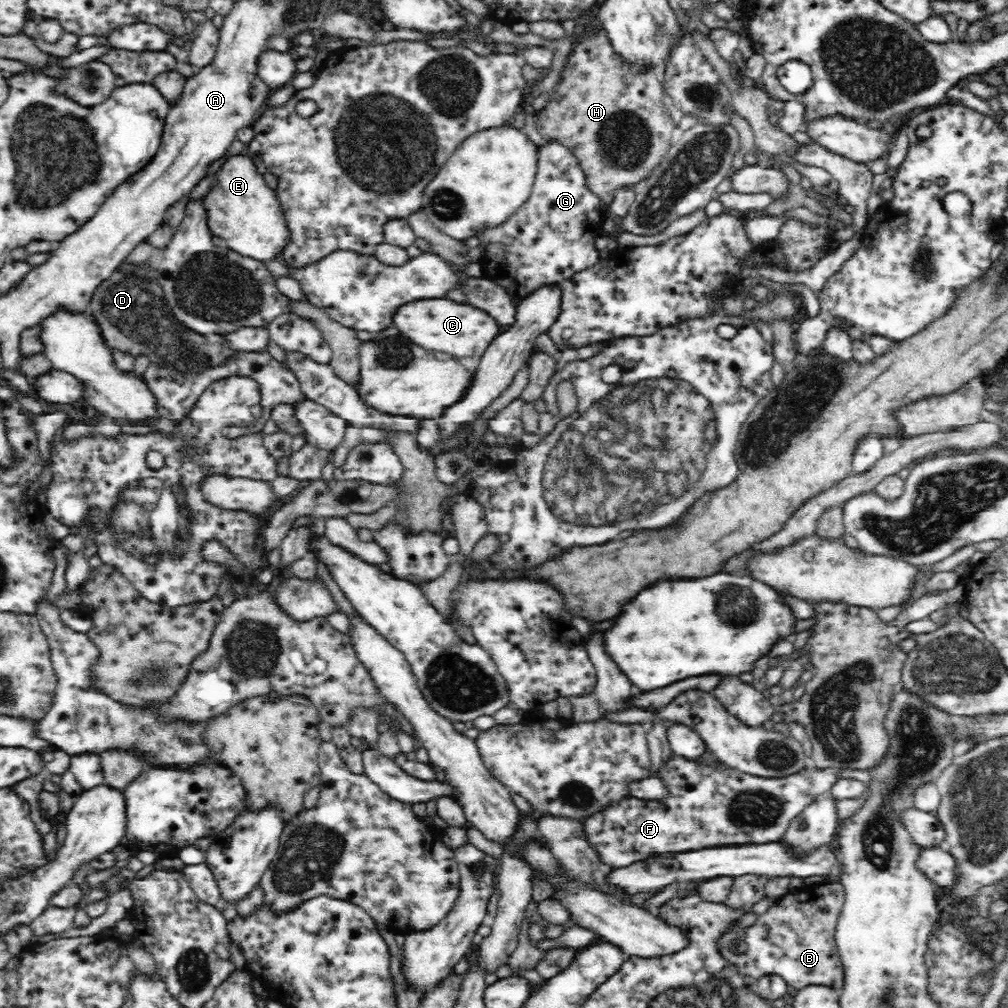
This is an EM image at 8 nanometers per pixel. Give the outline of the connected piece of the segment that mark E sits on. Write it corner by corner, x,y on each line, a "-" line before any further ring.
248,153
228,158
218,172
218,186
206,202
209,210
209,227
215,236
222,238
228,251
262,263
279,260
292,242
292,229
285,207
277,192
272,190
256,171

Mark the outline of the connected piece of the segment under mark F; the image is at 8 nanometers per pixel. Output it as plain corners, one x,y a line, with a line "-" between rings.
676,756
674,759
670,760
670,762
662,768
662,774
660,774
660,777
662,777
662,780
666,781
666,785
668,785
668,787
670,787
670,791
672,791
672,794
670,794
670,797
666,798
666,800
658,802
648,801
645,799
635,799
634,797
631,797
630,799
611,807
609,810
606,810
605,813
596,814
593,818
590,818
588,821
582,823
582,838
586,839
586,843
588,843
588,846
593,850
595,857
598,858
600,863
606,865
606,867
612,868
618,866
630,866
632,862
638,862
651,857
652,855
663,852
698,850
701,848
722,845
760,845
776,843
780,840
780,836
788,830
788,826
790,826
792,818
796,818
796,816
798,816
798,814
800,814
802,810
808,806
810,800
814,798
813,794
822,793
826,795
830,786
832,786
834,781
838,778
835,771
814,768
812,768
811,772
806,772
806,774
787,774
786,776
780,778
757,777
748,773
743,773
742,771
736,769
730,769
726,766
716,770
700,770
697,766
694,766
688,758
684,758
682,756

